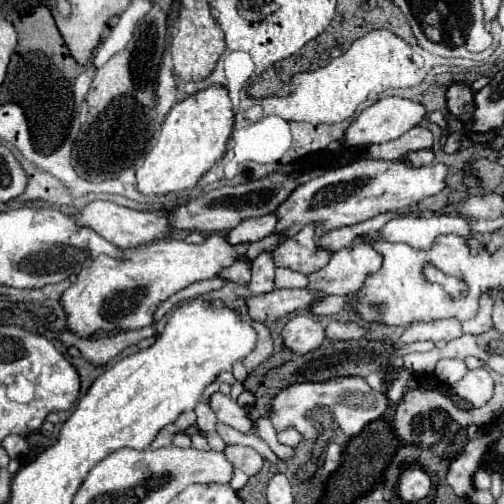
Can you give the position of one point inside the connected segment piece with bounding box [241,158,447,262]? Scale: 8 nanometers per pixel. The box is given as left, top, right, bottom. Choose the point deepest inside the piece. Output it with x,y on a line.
345,196

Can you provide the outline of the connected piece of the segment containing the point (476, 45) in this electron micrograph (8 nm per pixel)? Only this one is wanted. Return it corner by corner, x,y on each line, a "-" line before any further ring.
475,20
469,34
467,34
467,42
465,46
471,50
471,52
481,52
485,50
487,46
491,46
491,32
485,28
483,20

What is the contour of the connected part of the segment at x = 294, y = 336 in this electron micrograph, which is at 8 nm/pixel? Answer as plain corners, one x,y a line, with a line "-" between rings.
308,311
294,314
283,326
283,346
291,350
293,354
307,354
321,346
325,338
325,328
321,322
317,322
315,316

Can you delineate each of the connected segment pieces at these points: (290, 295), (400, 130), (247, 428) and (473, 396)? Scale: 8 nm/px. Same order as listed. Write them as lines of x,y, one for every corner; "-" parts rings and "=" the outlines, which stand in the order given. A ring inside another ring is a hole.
271,290
259,296
247,296
247,314
255,322
273,322
283,316
289,316
297,310
311,306
315,298
323,294
313,294
309,290
=
389,96
389,98
381,98
379,102
375,102
373,106
365,108
345,130
341,144
349,146
349,148
365,148
369,144
381,144
381,142
391,142
397,140
399,136
403,136
409,128
417,126
419,122
425,120
425,108
419,102
413,100
405,100
405,98
397,98
397,96
=
217,392
209,398
209,406
223,424
233,426
239,432
251,432
253,430
253,424
247,418
247,410
241,408
237,402
233,402
229,396
=
477,368
477,370
469,370
459,382
455,382
451,386
451,392
469,400
475,408
485,406
487,400
493,396
493,376
487,368

